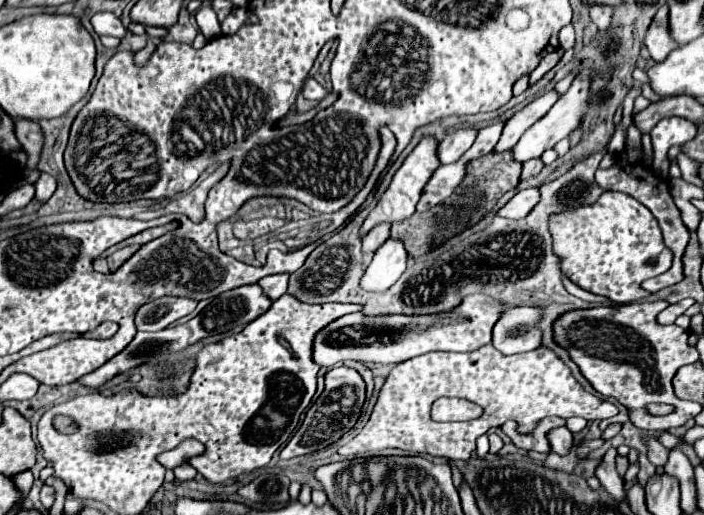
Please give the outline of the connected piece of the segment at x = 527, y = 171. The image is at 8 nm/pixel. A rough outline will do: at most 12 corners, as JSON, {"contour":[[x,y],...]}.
{"contour":[[530,159],[524,163],[522,179],[538,175],[544,167],[542,159]]}

